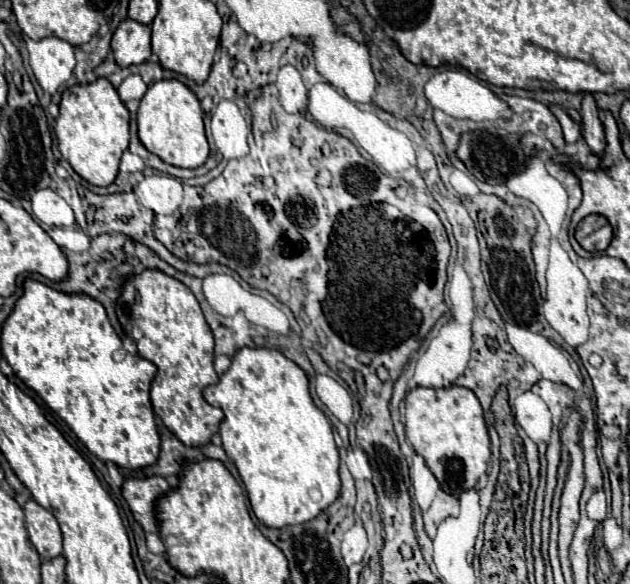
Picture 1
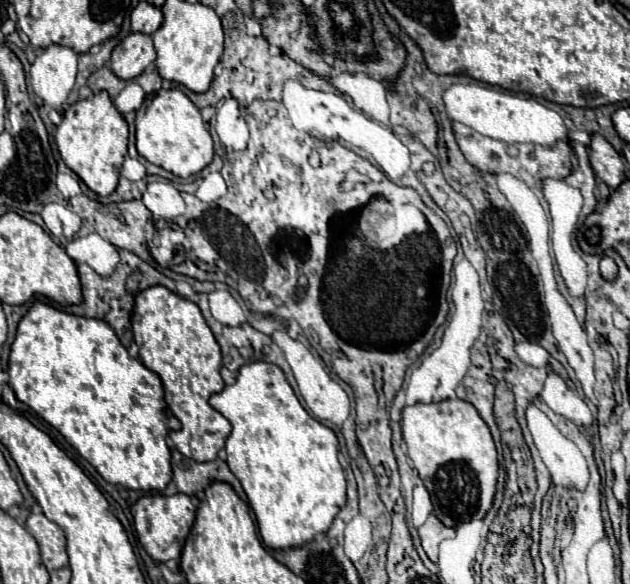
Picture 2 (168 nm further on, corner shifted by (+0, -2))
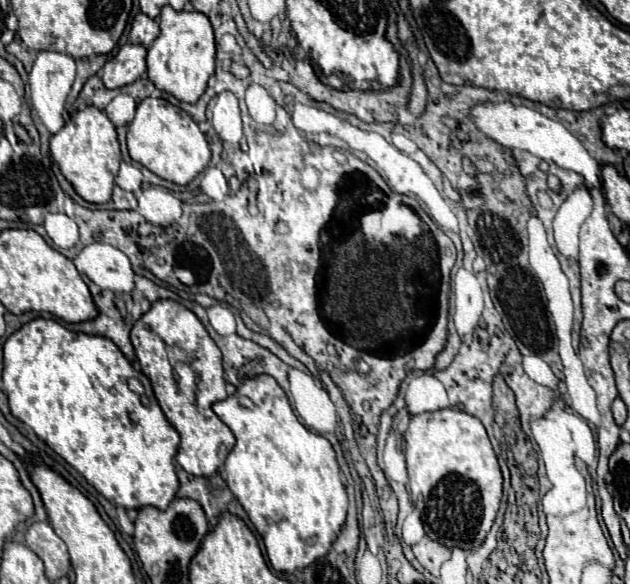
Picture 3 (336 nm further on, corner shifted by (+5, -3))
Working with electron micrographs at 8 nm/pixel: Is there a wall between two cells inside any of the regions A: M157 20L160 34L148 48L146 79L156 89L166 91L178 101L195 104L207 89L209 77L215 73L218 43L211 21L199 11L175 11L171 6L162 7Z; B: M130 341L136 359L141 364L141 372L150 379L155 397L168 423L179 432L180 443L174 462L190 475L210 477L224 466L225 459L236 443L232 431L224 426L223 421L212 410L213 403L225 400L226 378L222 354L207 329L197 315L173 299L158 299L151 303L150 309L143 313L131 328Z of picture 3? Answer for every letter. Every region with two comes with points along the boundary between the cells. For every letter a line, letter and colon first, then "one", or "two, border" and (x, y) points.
A: one
B: one

